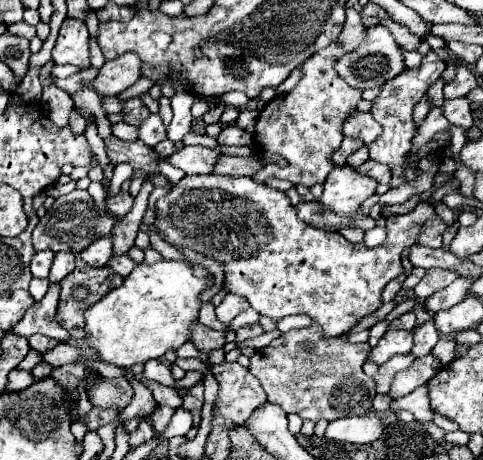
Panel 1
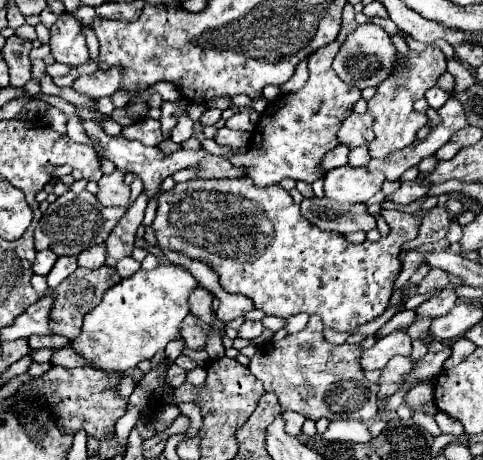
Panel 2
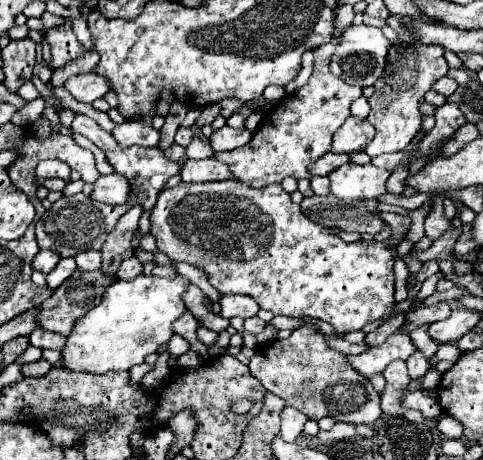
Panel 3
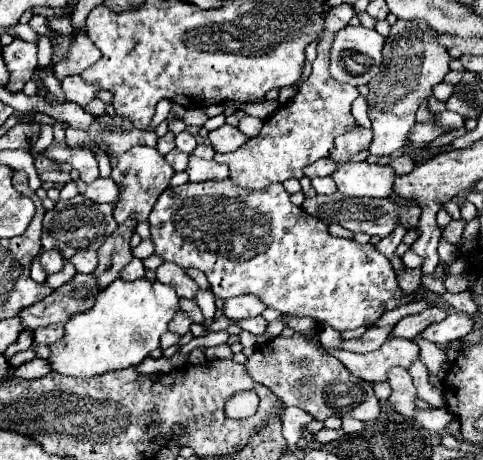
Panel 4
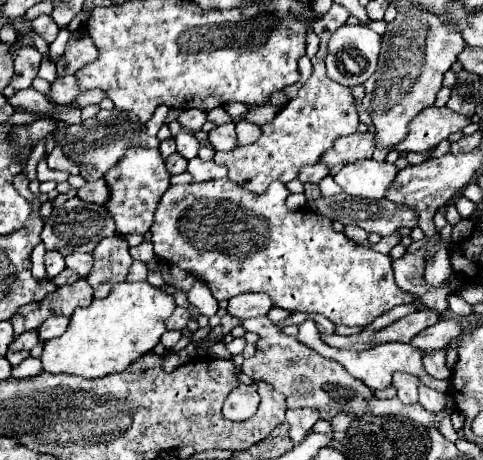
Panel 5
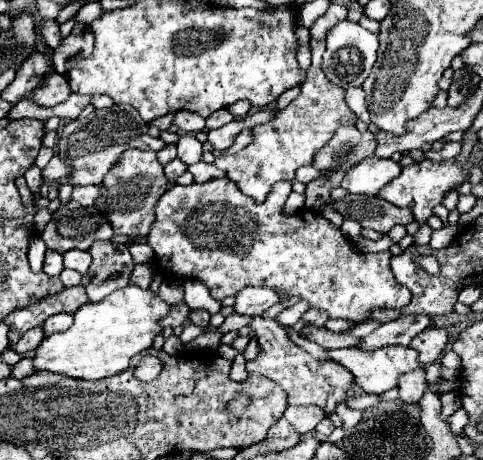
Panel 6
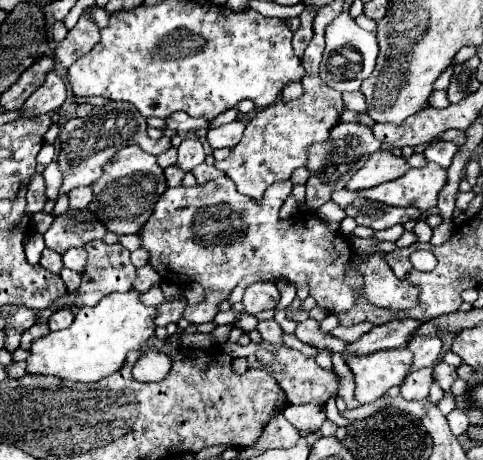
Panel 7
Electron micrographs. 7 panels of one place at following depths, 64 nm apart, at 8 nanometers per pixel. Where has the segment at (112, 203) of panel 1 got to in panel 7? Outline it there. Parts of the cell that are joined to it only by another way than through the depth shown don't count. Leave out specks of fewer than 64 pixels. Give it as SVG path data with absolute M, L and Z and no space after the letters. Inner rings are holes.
M82 186L82 188L76 188L76 190L70 190L68 192L68 198L70 198L70 208L78 208L78 210L84 210L90 202L92 202L92 188L90 186Z

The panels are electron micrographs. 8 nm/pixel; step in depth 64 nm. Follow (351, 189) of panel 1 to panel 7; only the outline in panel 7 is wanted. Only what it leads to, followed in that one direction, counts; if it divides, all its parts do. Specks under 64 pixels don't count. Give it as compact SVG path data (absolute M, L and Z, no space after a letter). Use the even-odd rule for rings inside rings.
M378 150L376 154L372 154L368 158L368 162L348 180L346 188L352 192L360 192L360 190L368 190L374 186L380 186L384 182L396 180L400 178L404 172L408 172L408 164L404 162L404 158L396 158L394 154L386 152L386 150Z

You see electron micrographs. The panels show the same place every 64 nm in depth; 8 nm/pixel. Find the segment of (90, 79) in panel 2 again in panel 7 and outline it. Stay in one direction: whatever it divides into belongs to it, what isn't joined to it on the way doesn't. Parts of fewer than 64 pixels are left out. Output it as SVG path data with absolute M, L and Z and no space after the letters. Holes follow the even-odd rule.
M52 70L48 72L44 84L24 102L24 110L26 116L38 116L38 114L48 114L58 110L66 100L66 84L62 82L62 78Z

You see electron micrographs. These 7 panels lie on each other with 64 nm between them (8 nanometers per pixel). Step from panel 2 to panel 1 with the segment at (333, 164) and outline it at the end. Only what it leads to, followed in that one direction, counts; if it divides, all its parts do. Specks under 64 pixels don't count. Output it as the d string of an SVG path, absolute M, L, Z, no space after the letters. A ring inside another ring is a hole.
M344 138L344 140L342 140L342 144L340 144L340 148L338 148L338 152L336 152L336 154L332 154L332 160L336 160L336 164L346 164L346 158L348 158L352 152L360 150L360 148L362 148L360 140Z

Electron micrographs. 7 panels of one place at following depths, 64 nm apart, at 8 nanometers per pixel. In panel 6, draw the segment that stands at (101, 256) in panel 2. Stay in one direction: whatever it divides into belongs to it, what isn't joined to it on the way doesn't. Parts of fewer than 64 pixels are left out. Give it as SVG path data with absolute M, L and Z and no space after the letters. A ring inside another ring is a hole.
M68 250L64 254L64 268L76 270L80 274L86 274L88 268L92 264L92 256L90 252L82 252L82 250Z

